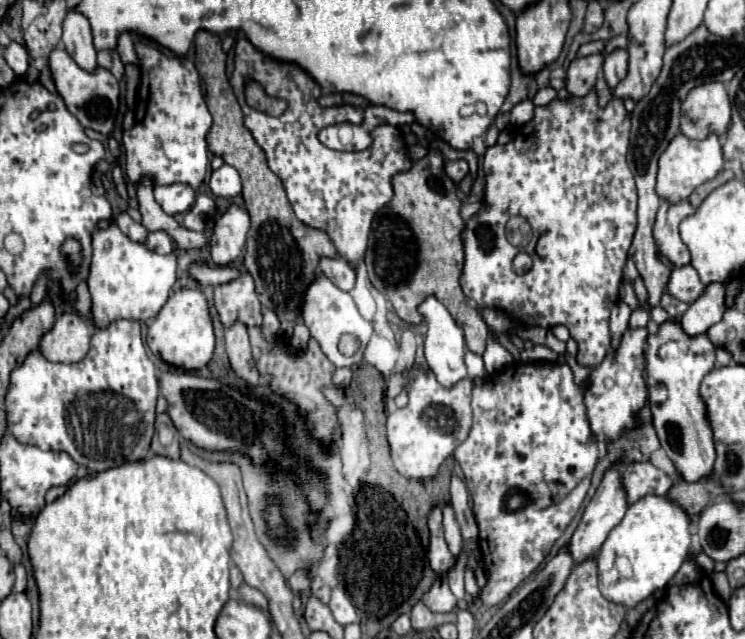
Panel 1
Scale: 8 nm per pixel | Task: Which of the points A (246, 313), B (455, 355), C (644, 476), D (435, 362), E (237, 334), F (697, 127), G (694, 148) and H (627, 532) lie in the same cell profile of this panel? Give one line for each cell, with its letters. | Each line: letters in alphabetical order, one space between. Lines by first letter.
A
B D
C
E
F
G
H

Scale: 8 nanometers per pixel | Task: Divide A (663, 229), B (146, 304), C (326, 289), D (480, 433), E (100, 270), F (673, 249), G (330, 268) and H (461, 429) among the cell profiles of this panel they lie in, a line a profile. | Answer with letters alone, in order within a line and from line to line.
A F
B E
C
D
G
H

